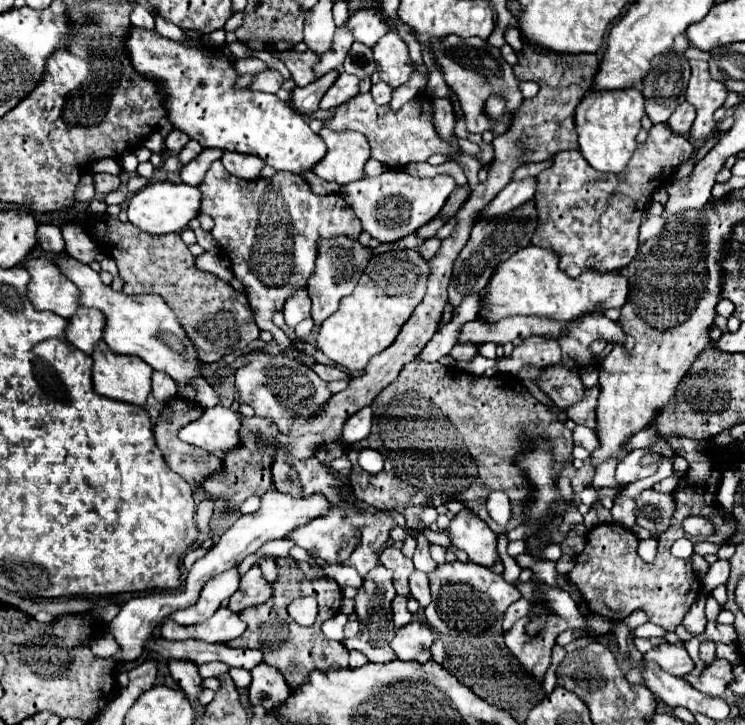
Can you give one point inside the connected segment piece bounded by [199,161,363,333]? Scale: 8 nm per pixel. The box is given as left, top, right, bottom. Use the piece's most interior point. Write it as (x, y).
(268, 228)

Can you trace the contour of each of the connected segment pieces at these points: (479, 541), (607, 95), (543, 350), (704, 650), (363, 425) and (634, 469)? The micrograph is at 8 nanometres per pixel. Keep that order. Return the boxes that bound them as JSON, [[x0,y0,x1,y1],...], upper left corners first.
[[447,507,497,567],[575,87,645,173],[499,335,562,375],[699,641,715,665],[341,407,373,445],[615,449,661,485]]

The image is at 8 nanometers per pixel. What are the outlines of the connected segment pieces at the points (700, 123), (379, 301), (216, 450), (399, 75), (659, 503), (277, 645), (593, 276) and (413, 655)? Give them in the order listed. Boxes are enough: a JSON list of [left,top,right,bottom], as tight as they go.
[[687,59,727,139],[317,251,429,371],[179,405,241,459],[373,31,415,89],[635,489,675,537],[229,555,349,689],[481,245,627,321],[391,621,435,663]]

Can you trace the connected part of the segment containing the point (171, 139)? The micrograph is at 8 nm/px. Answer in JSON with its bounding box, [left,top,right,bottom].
[165,129,189,153]

